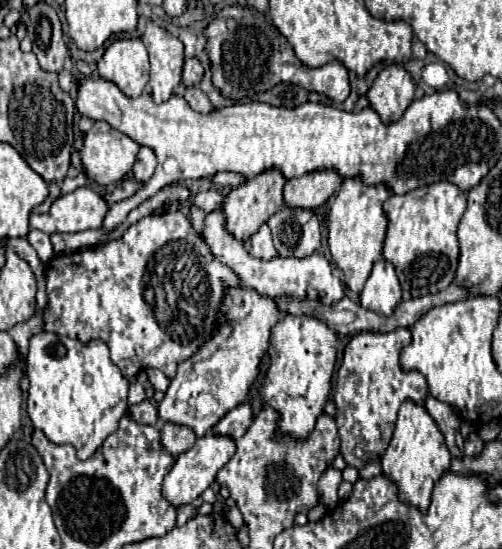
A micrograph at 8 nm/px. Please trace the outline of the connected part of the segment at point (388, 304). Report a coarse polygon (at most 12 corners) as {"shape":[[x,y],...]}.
{"shape":[[393,264],[373,266],[359,298],[363,308],[391,316],[401,302]]}

